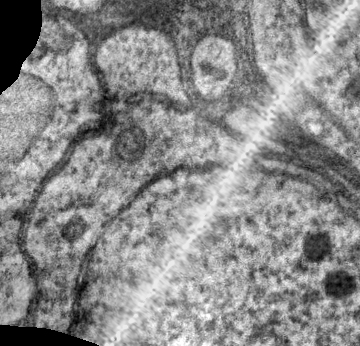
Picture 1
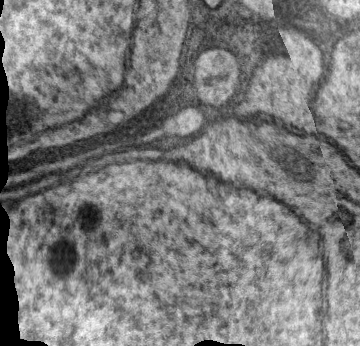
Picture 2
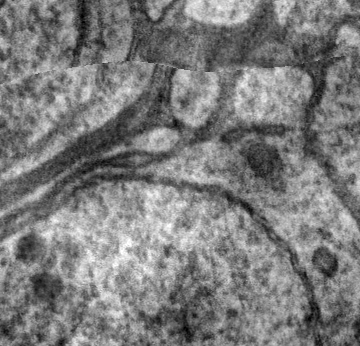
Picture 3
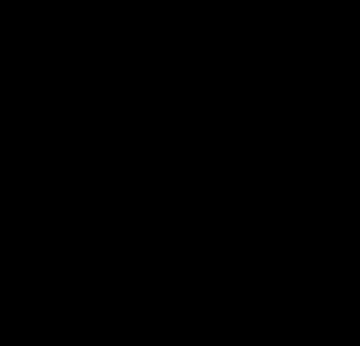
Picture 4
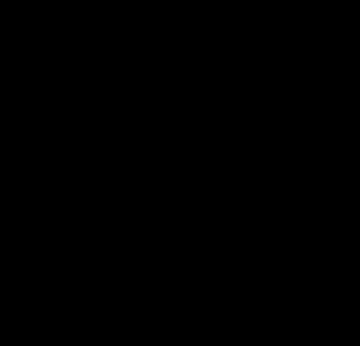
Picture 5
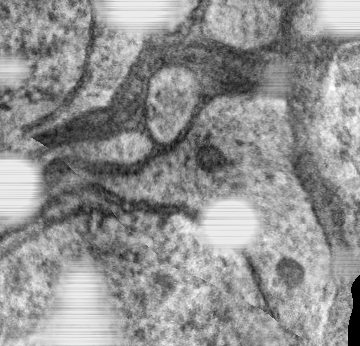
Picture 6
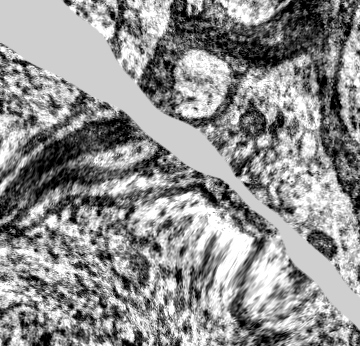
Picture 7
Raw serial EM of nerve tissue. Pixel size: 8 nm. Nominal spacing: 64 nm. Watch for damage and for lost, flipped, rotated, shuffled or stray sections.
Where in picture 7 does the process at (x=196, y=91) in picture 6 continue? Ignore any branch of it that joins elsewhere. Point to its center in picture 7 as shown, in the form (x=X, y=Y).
(x=202, y=77)

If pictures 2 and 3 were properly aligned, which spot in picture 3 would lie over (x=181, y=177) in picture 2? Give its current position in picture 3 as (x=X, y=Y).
(x=155, y=192)

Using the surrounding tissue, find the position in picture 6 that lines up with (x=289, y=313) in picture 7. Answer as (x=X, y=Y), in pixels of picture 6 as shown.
(x=284, y=302)

